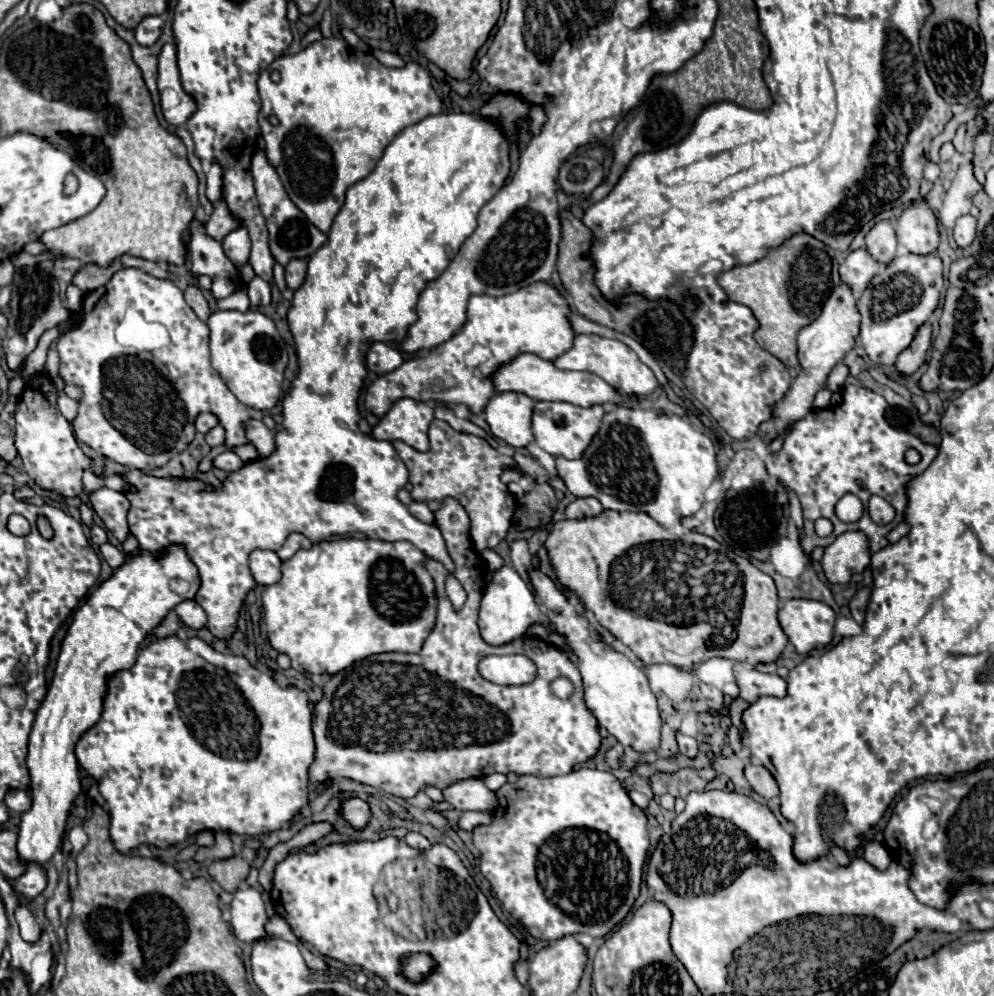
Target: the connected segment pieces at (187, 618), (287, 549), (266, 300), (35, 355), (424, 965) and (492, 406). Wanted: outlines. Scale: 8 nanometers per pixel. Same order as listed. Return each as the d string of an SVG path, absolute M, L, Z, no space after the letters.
M184 600L184 604L178 604L174 610L186 626L192 626L192 628L206 626L206 612L194 600Z
M294 532L294 534L290 534L290 536L286 538L284 546L282 546L276 554L280 556L280 560L288 560L288 558L290 558L290 556L294 556L300 548L310 548L310 546L312 546L312 542L310 542L304 534Z
M254 278L250 284L248 284L248 296L250 296L250 302L254 308L264 308L272 302L272 294L270 294L270 286L262 280L262 278Z
M50 328L48 332L44 332L44 336L40 336L36 350L24 360L24 366L22 366L22 376L24 376L26 382L44 368L48 346L50 346L58 336L60 336L60 330L58 330L58 328Z
M412 954L404 962L404 974L412 980L422 980L432 968L432 960L426 954Z
M498 392L484 408L490 432L514 448L528 446L534 436L530 430L534 400L520 392Z

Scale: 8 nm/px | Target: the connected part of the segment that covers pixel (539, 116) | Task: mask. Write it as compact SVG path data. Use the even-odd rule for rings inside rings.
M532 106L532 108L530 108L530 118L532 118L530 130L532 130L534 134L540 132L540 128L544 126L544 120L548 120L548 118L546 118L546 112L544 112L540 106Z

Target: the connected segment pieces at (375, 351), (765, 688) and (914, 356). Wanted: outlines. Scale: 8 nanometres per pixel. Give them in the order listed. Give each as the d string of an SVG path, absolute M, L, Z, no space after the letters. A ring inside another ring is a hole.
M374 342L370 344L370 350L366 354L366 368L376 372L376 374L388 374L396 370L404 362L402 354L384 342Z
M736 664L734 674L736 674L736 684L740 688L740 696L746 702L754 702L760 696L782 698L786 694L786 682L778 674L758 672L754 666L748 664Z
M924 322L918 328L912 344L898 356L896 368L902 374L912 374L912 372L916 372L922 366L922 362L926 360L926 352L930 348L930 336L932 336L932 324Z

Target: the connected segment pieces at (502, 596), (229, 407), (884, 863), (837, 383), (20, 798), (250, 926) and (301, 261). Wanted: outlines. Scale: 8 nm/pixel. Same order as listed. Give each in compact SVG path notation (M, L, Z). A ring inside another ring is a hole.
M502 566L500 570L494 572L494 578L486 586L486 592L482 598L480 618L478 618L482 638L492 646L502 646L522 638L532 624L542 624L550 628L550 620L548 616L544 616L544 612L540 612L540 606L536 604L528 584L520 578L520 574L512 566Z
M122 268L110 278L106 286L88 292L84 296L78 328L64 332L56 344L60 354L60 376L68 384L80 386L84 392L84 398L78 406L78 416L72 420L76 440L88 444L94 452L106 456L108 460L124 464L126 468L150 472L164 466L172 456L180 454L194 440L194 420L200 412L212 412L218 416L226 430L226 446L236 448L250 444L250 440L244 436L244 420L250 420L248 406L244 406L228 390L218 372L212 368L208 334L208 324L192 312L182 296L182 290L172 280L154 278L138 268ZM132 304L138 312L142 312L144 318L158 318L160 324L168 328L170 344L166 348L156 352L138 352L136 348L120 346L116 342L114 330L124 318L126 308Z
M870 842L870 844L866 844L866 846L864 846L864 858L866 858L874 868L878 868L878 870L886 870L886 868L890 866L890 862L892 862L890 852L888 852L886 846L880 844L880 842Z
M838 362L838 364L832 368L830 376L828 376L826 388L828 388L830 392L840 392L840 390L844 388L846 378L848 378L848 368L846 368L842 362Z
M10 790L6 794L6 806L12 812L18 812L18 814L26 812L30 808L30 796L28 796L28 792L24 792L24 790Z
M250 886L238 888L230 904L230 912L232 912L230 924L238 940L250 944L266 934L264 926L268 922L268 916L264 912L264 902L258 890Z
M296 258L296 260L288 262L288 266L286 266L288 288L296 290L296 288L300 288L300 284L304 284L306 268L308 268L308 258Z

